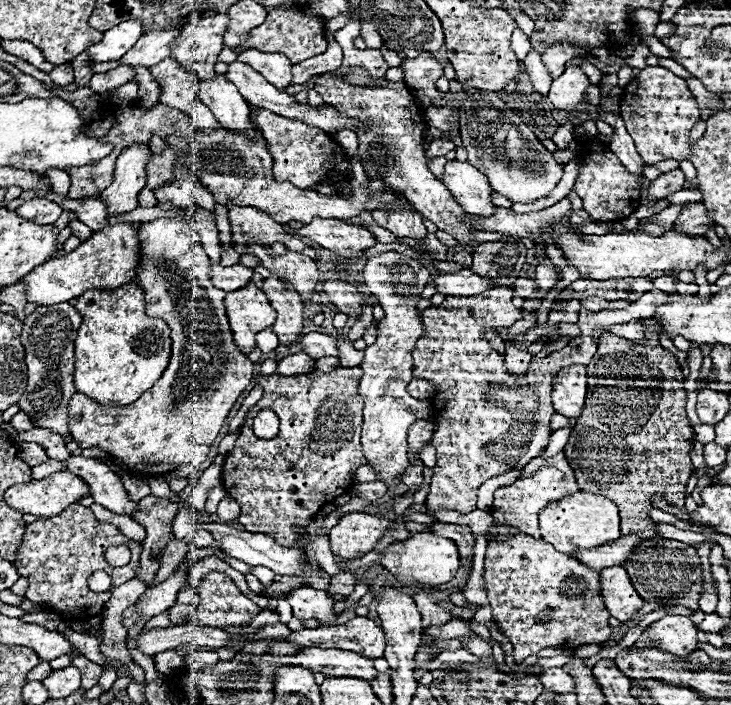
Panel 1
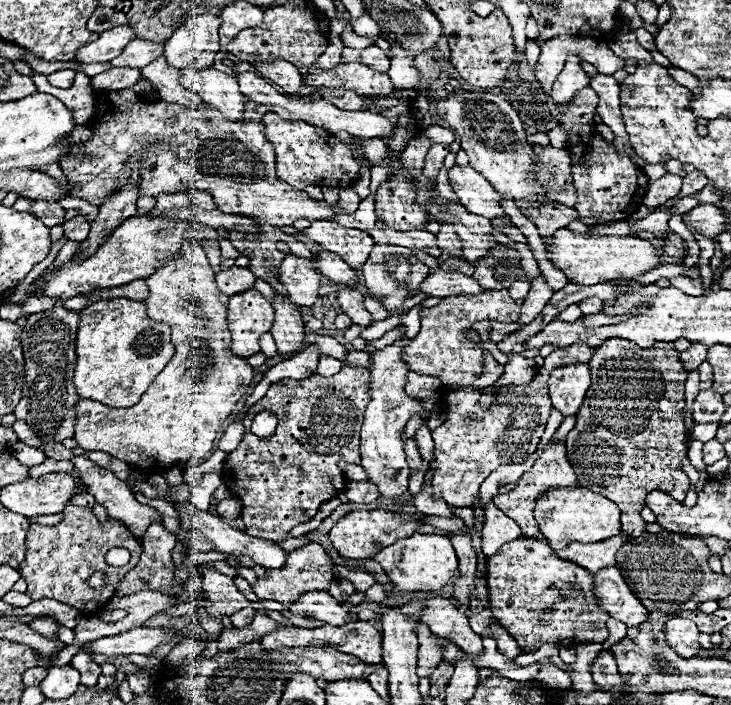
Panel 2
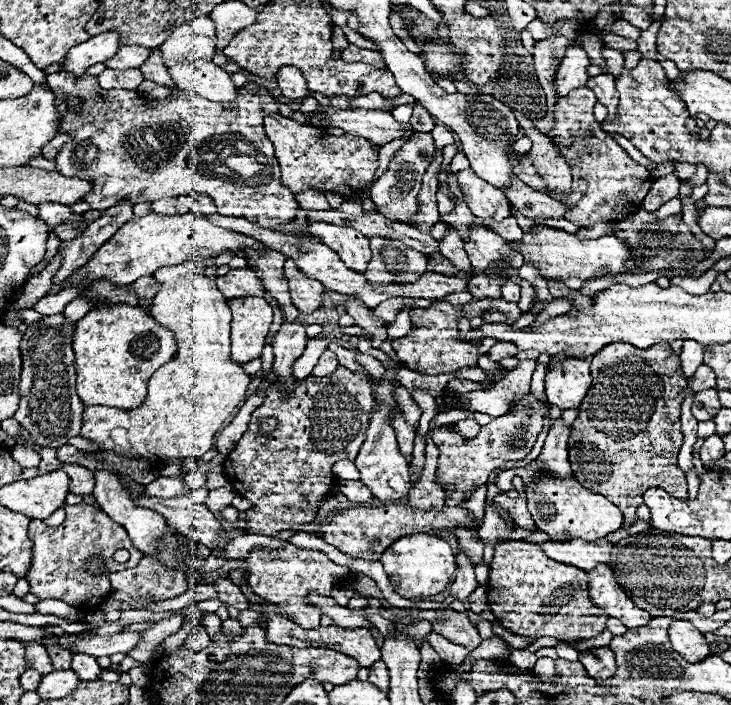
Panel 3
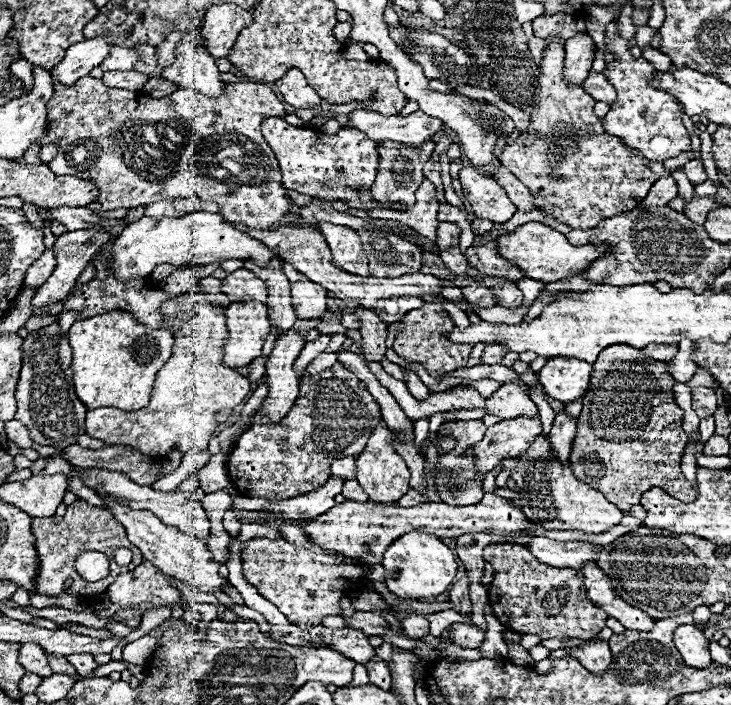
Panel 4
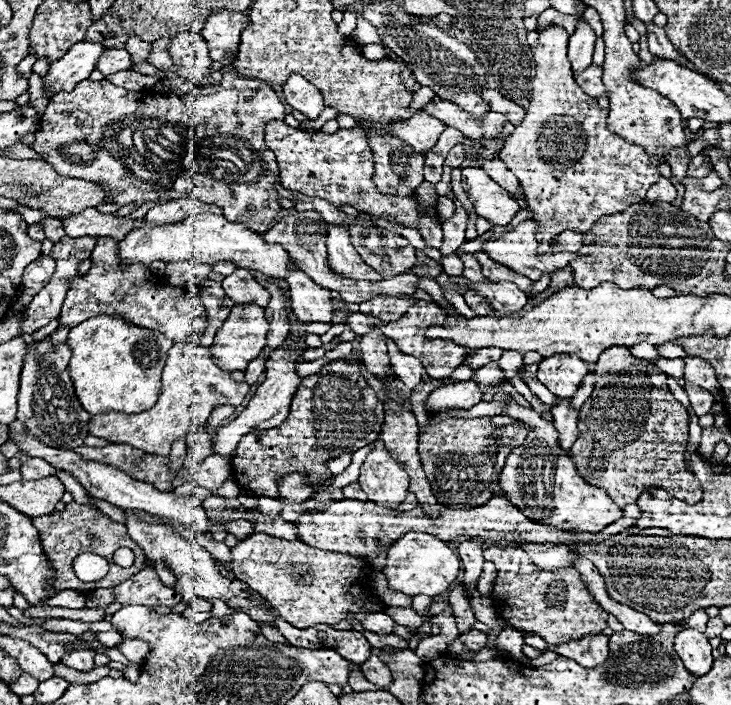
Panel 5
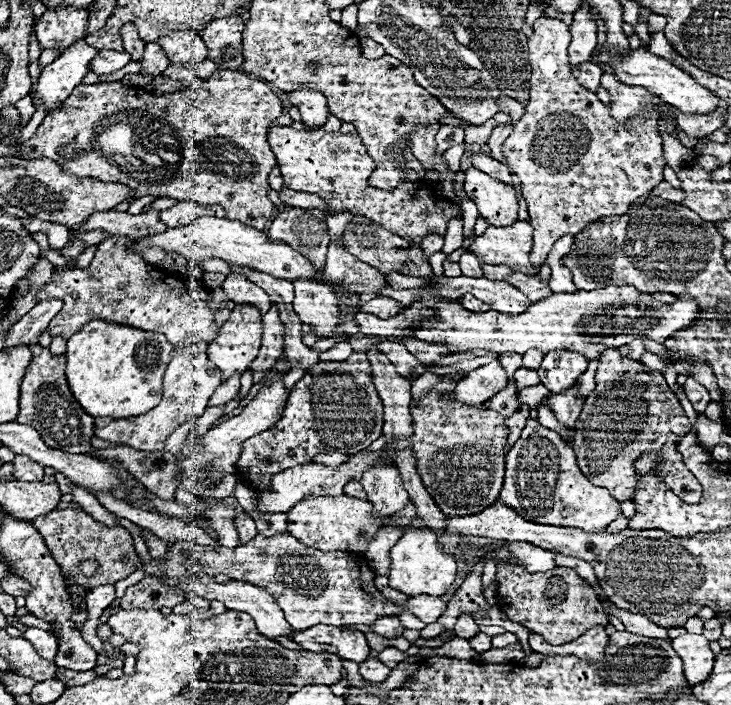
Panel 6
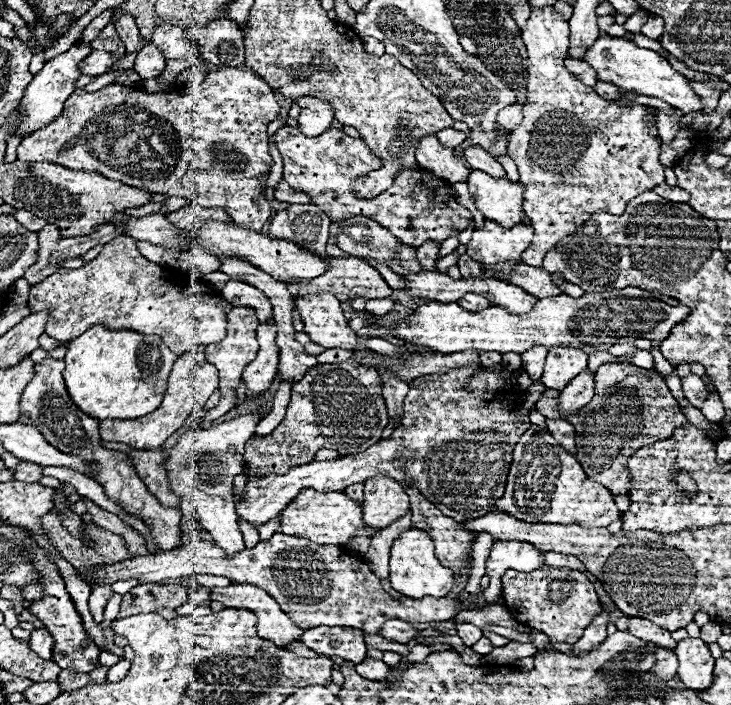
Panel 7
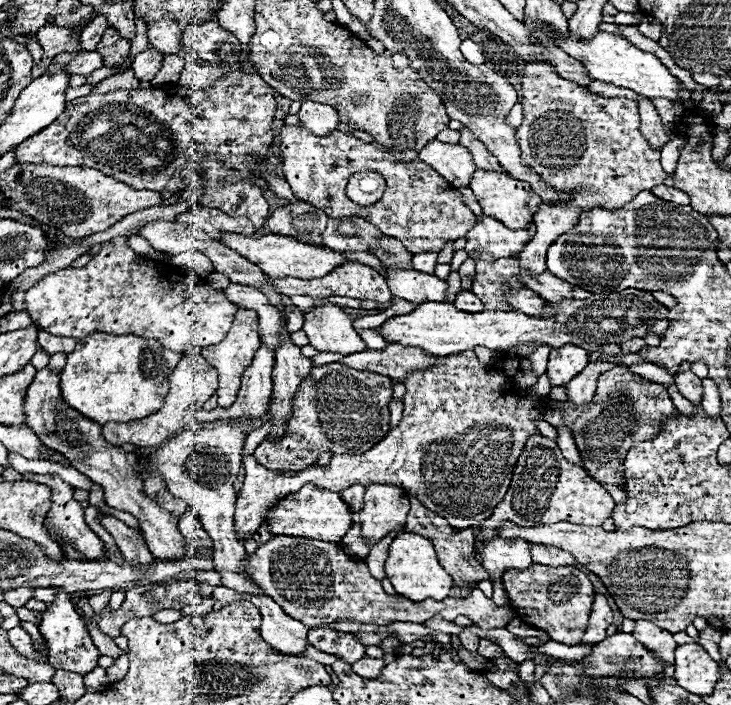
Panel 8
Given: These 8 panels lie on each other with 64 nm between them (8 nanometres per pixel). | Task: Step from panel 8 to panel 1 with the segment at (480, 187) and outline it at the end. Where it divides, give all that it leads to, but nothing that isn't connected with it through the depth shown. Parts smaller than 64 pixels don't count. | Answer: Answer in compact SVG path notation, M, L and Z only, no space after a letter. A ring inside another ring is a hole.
M448 160L444 166L444 174L438 180L450 190L450 194L466 214L488 216L496 208L490 202L492 188L488 186L488 180L468 162Z

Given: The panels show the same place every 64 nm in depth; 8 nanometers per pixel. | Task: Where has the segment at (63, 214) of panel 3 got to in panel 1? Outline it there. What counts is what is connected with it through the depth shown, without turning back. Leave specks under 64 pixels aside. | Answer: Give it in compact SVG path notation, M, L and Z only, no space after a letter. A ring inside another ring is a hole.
M36 198L36 200L28 200L24 202L22 206L18 206L14 210L20 218L24 220L32 220L36 224L54 224L60 214L62 214L62 208L52 202L52 200L42 200L42 198Z

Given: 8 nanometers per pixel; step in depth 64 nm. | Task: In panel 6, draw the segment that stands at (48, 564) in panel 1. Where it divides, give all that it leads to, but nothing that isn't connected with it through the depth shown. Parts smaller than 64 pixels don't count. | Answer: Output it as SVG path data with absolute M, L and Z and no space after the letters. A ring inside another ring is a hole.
M66 508L66 510L52 510L48 514L42 514L40 518L34 518L32 524L38 528L38 532L42 534L52 558L58 562L66 582L72 580L72 584L82 586L86 590L102 586L102 584L116 584L124 578L128 578L138 566L140 566L140 556L134 548L134 540L130 536L130 532L122 526L104 526L102 522L96 522L90 514L86 514L84 510L74 510L74 508ZM120 554L128 554L130 560L128 564L120 562ZM84 558L94 558L100 562L102 572L94 578L84 578L78 572L78 562Z

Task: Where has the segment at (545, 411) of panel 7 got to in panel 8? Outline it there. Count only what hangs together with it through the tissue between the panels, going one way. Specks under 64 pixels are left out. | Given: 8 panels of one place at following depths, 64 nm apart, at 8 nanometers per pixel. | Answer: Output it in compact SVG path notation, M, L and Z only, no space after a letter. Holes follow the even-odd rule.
M622 364L598 376L598 390L592 402L584 406L574 406L549 397L544 398L543 402L546 402L546 422L552 426L568 426L574 432L582 466L588 470L588 474L602 484L614 484L618 488L622 488L626 480L622 464L630 448L638 442L656 438L666 420L678 416L678 410L672 404L664 384L646 382L642 376L630 372L628 366Z

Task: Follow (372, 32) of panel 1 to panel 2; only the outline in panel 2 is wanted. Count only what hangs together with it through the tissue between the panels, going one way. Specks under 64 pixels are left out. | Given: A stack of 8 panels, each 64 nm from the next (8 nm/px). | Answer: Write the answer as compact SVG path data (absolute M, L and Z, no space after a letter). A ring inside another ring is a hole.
M364 14L364 16L360 16L358 20L354 20L352 22L352 30L358 34L358 36L368 36L368 38L374 38L374 40L378 40L378 28L376 28L376 22L368 16L368 14Z

